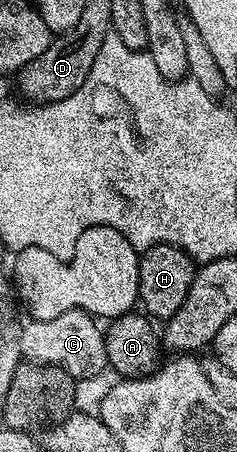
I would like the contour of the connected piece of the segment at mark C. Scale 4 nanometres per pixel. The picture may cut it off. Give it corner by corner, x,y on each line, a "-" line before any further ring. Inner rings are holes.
85,309
68,310
56,319
29,320
20,331
20,356
28,363
56,365
73,379
96,377
108,369
104,329
96,324
97,318

